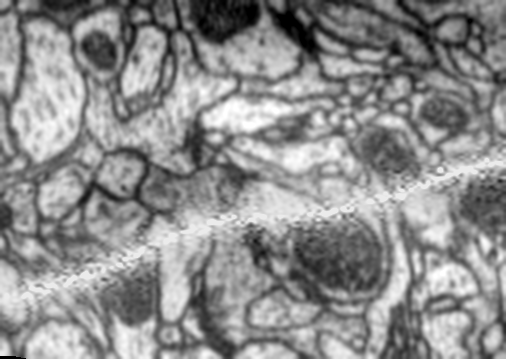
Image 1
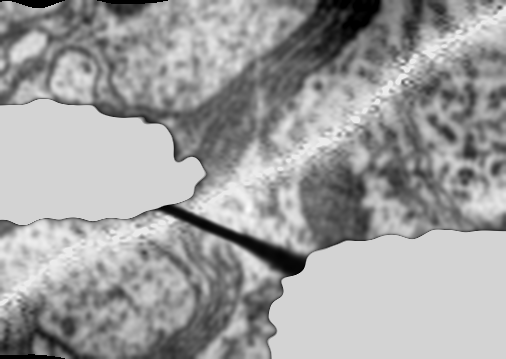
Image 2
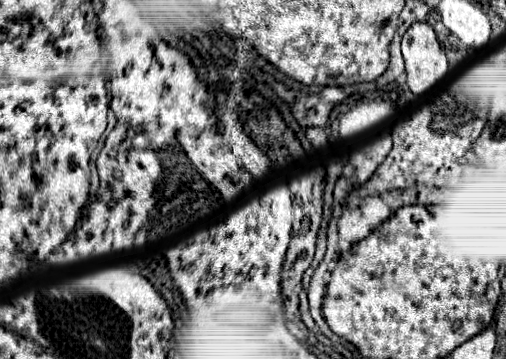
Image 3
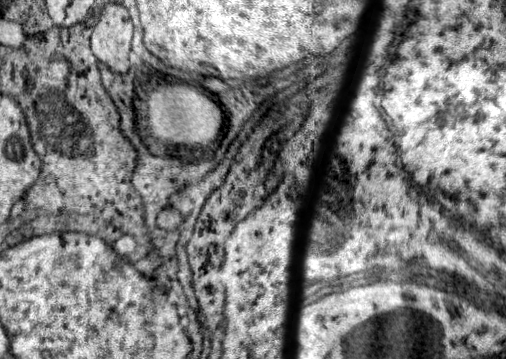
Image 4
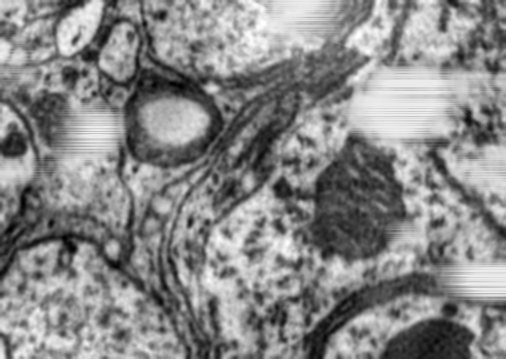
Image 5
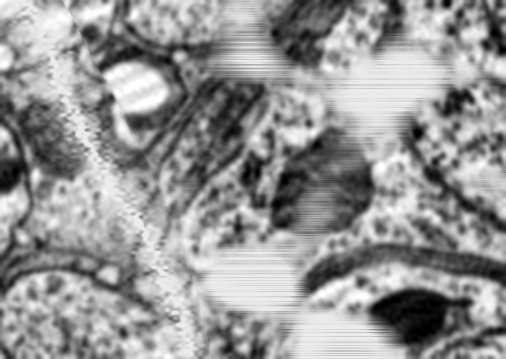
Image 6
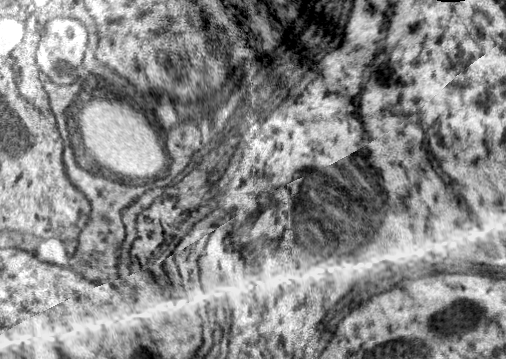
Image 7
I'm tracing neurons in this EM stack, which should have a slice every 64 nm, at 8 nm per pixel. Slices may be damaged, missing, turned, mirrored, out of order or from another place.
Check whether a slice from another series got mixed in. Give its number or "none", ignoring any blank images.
1

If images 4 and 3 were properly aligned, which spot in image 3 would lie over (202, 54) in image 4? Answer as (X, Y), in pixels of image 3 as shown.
(337, 64)

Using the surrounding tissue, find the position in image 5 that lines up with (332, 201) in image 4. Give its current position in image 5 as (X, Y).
(378, 195)

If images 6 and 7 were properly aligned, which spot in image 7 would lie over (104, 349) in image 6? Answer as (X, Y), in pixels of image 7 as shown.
(97, 304)

